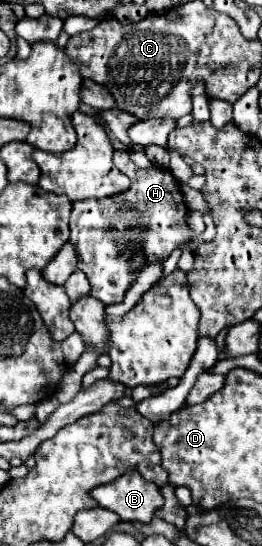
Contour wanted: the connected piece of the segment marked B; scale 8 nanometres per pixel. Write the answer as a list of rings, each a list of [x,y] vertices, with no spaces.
[[[131,468],[117,480],[93,488],[91,496],[101,508],[117,512],[125,522],[149,522],[163,504],[159,486]]]

